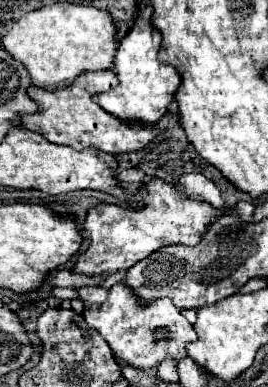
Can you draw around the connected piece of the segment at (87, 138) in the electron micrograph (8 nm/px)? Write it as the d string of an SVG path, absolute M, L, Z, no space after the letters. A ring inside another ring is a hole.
M113 71L83 73L73 81L73 85L65 89L55 89L55 91L47 91L47 89L31 85L29 97L37 101L43 111L35 115L25 115L23 125L25 129L39 131L51 143L67 145L77 151L87 149L87 147L95 147L103 153L113 153L113 155L141 151L147 143L151 143L159 135L159 129L155 125L141 125L139 121L119 121L117 117L103 111L97 103L93 103L93 95L109 91L115 85L119 83Z

